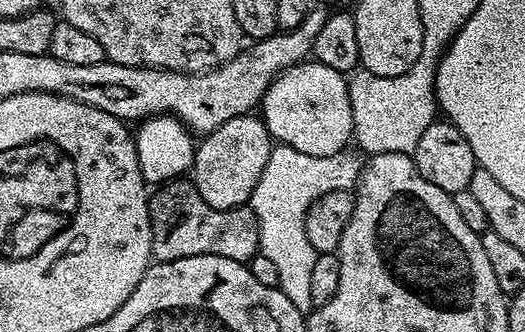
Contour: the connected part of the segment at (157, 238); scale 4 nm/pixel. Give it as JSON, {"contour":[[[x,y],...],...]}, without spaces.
{"contour":[[[180,178],[160,184],[150,193],[147,205],[151,219],[151,255],[156,261],[176,260],[177,258],[193,258],[213,254],[221,258],[233,258],[250,262],[259,252],[259,227],[257,214],[253,214],[250,206],[230,208],[229,210],[213,210],[201,198],[190,179]]]}

